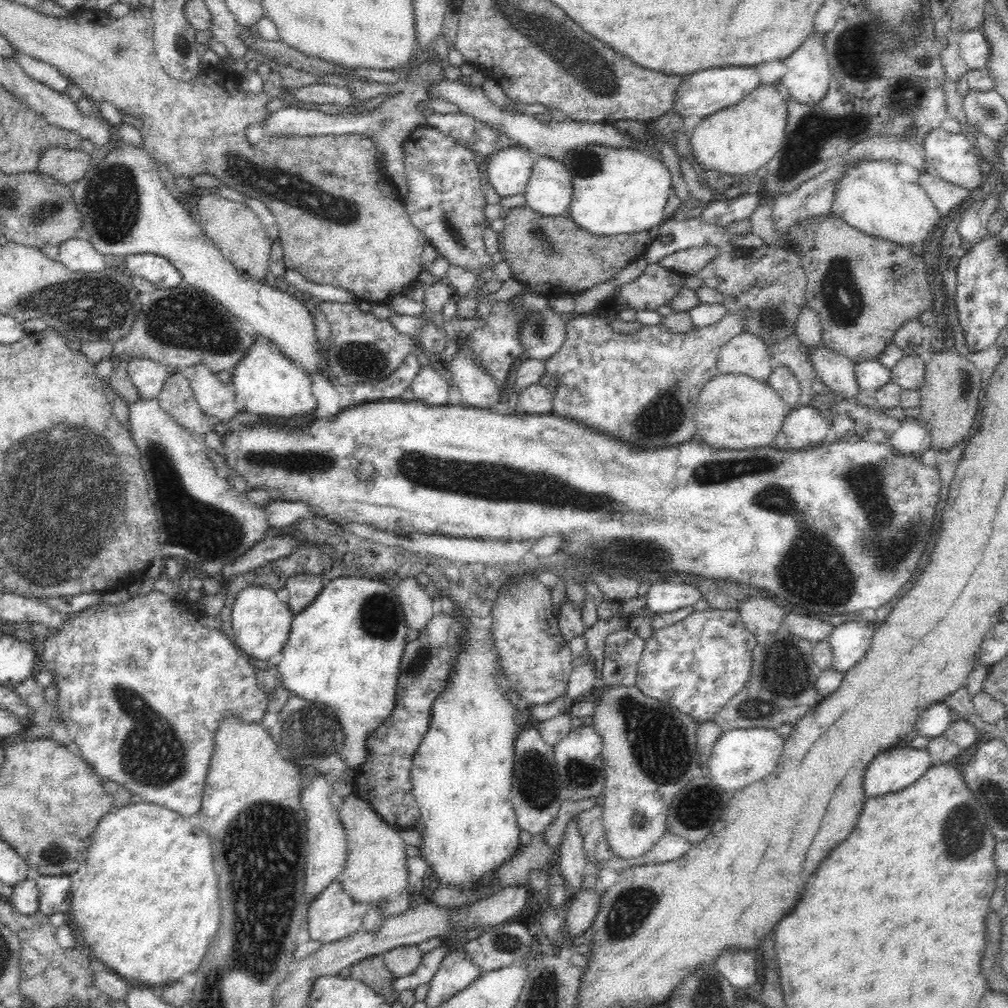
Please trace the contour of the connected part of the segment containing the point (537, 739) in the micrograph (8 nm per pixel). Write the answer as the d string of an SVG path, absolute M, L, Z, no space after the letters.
M523 729L516 737L516 762L511 801L520 830L532 836L544 834L546 828L557 820L561 804L567 800L567 790L559 779L555 748L544 743L538 729Z

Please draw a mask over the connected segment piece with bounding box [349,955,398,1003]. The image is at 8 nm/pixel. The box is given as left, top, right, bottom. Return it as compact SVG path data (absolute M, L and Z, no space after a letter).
M382 955L366 956L362 960L349 966L350 977L371 986L388 1002L392 1003L398 996L390 989L390 982L394 980L392 973L388 972Z

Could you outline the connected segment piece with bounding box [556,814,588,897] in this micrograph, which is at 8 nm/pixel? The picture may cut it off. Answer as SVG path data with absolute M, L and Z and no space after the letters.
M579 815L574 816L567 824L561 836L562 843L557 848L556 856L560 859L562 878L565 880L569 897L582 889L582 873L588 860L585 855L583 836L578 826Z

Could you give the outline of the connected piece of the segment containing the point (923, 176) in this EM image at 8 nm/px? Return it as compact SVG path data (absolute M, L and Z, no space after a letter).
M929 170L919 171L917 180L942 216L966 202L966 198L970 196L967 188L946 182Z

